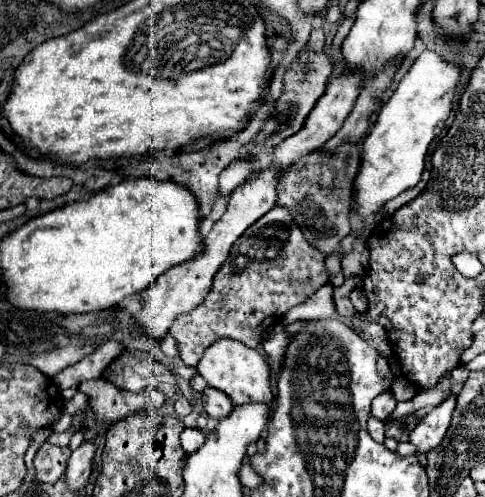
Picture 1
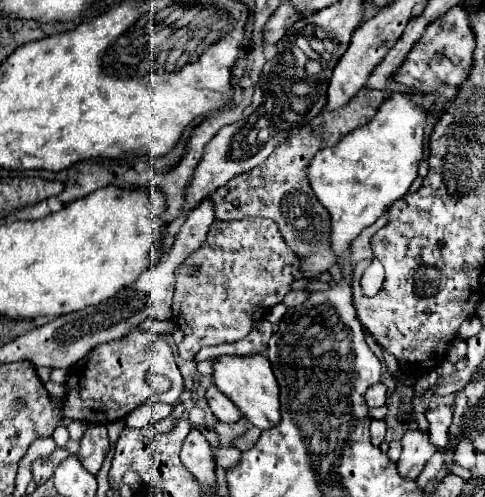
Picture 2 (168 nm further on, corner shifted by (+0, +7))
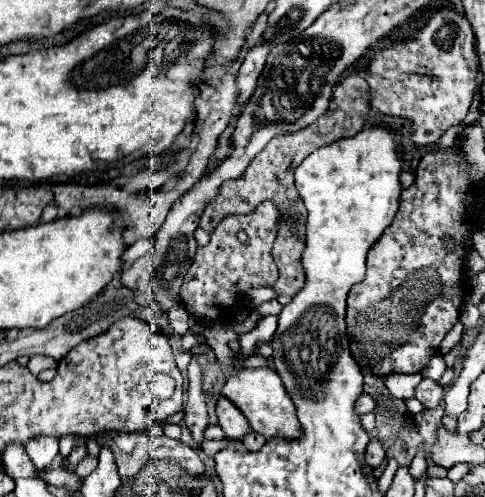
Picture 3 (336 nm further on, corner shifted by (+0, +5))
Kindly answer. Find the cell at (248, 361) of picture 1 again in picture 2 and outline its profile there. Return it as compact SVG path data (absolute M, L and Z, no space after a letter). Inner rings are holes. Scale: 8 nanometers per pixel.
M262 354L252 356L222 356L214 362L214 382L242 412L242 416L260 430L274 428L280 422L278 382L272 374L270 362Z

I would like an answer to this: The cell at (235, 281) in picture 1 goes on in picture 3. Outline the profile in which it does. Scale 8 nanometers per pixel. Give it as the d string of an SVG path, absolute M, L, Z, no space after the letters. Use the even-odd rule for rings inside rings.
M272 202L260 204L252 214L224 218L210 232L210 244L196 250L180 288L180 304L192 316L206 322L240 316L248 306L248 292L252 288L272 288L278 280L278 268L272 258L276 220L278 208ZM240 232L246 232L248 242L238 240Z

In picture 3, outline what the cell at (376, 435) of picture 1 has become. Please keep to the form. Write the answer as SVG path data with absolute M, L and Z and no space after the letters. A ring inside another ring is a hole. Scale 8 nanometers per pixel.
M372 438L366 448L366 464L372 468L378 468L380 462L384 460L384 456L386 456L386 452L382 448L382 442L378 438Z

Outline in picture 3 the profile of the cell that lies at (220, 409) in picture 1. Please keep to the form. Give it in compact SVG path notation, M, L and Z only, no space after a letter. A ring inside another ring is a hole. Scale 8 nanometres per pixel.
M224 396L218 398L216 414L218 414L218 424L222 426L222 430L228 438L240 440L250 430L250 424L244 418L244 414L232 402L228 402L228 398L224 398Z

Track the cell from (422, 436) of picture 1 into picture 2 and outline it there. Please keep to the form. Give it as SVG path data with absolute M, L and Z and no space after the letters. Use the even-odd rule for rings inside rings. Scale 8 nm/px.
M408 430L402 438L402 454L398 460L398 472L404 480L416 480L432 458L436 448L430 444L430 436L420 430Z

